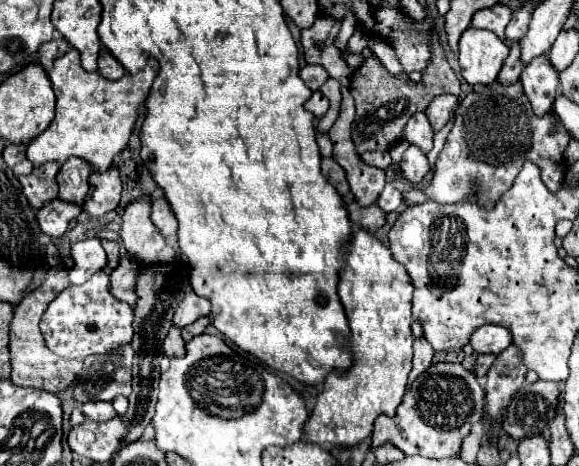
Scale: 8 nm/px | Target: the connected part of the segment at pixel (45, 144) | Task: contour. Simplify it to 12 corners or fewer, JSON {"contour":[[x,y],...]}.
{"contour":[[70,48],[48,72],[56,116],[34,166],[106,172],[126,148],[158,62],[112,82]]}

